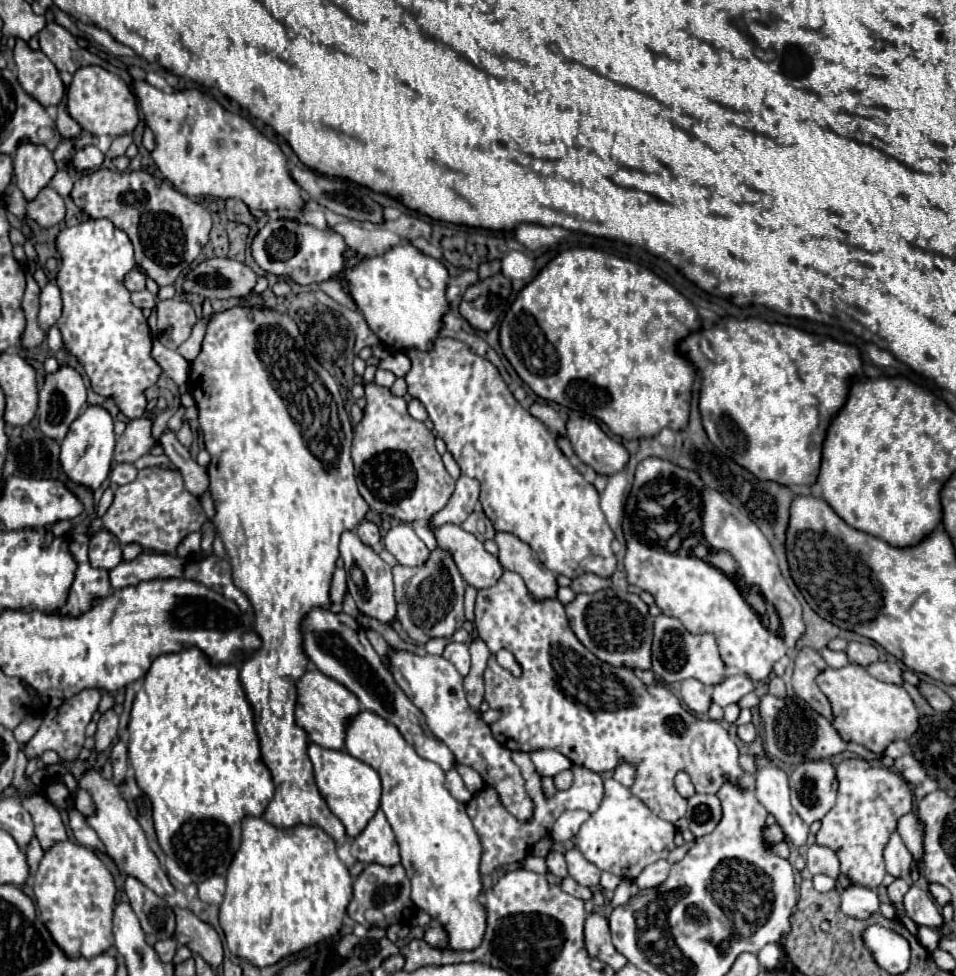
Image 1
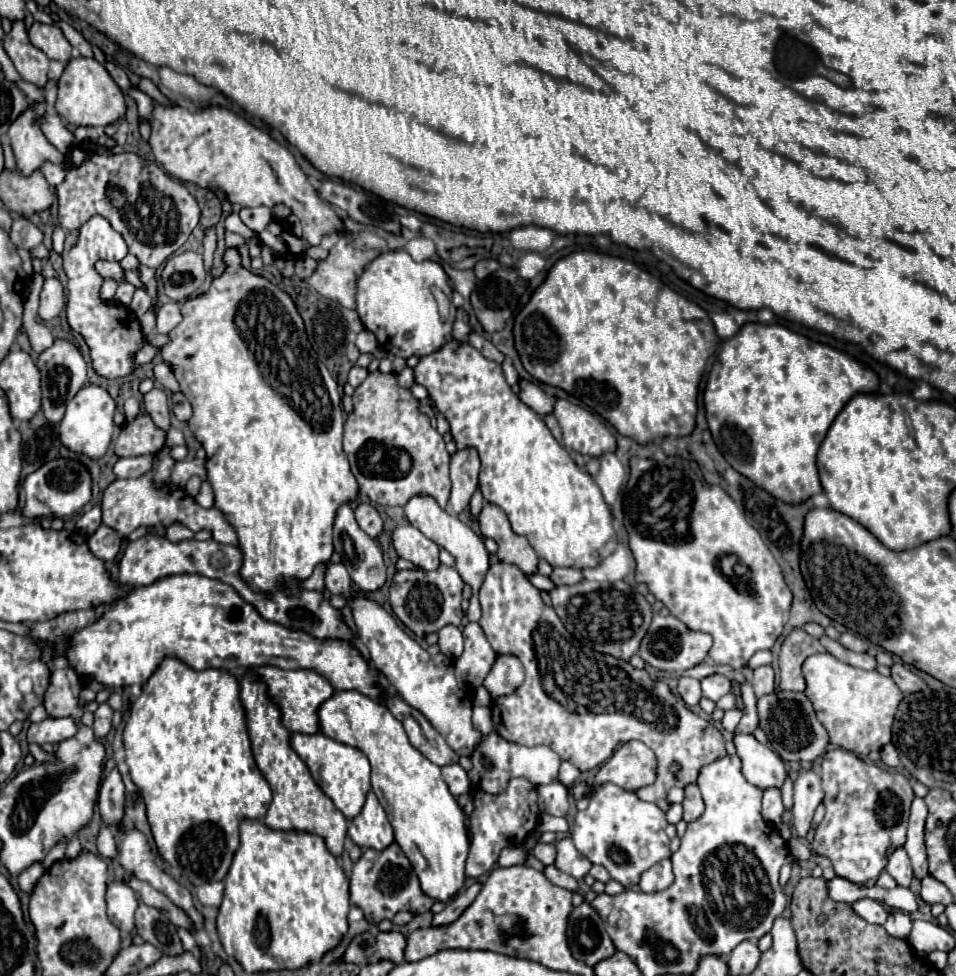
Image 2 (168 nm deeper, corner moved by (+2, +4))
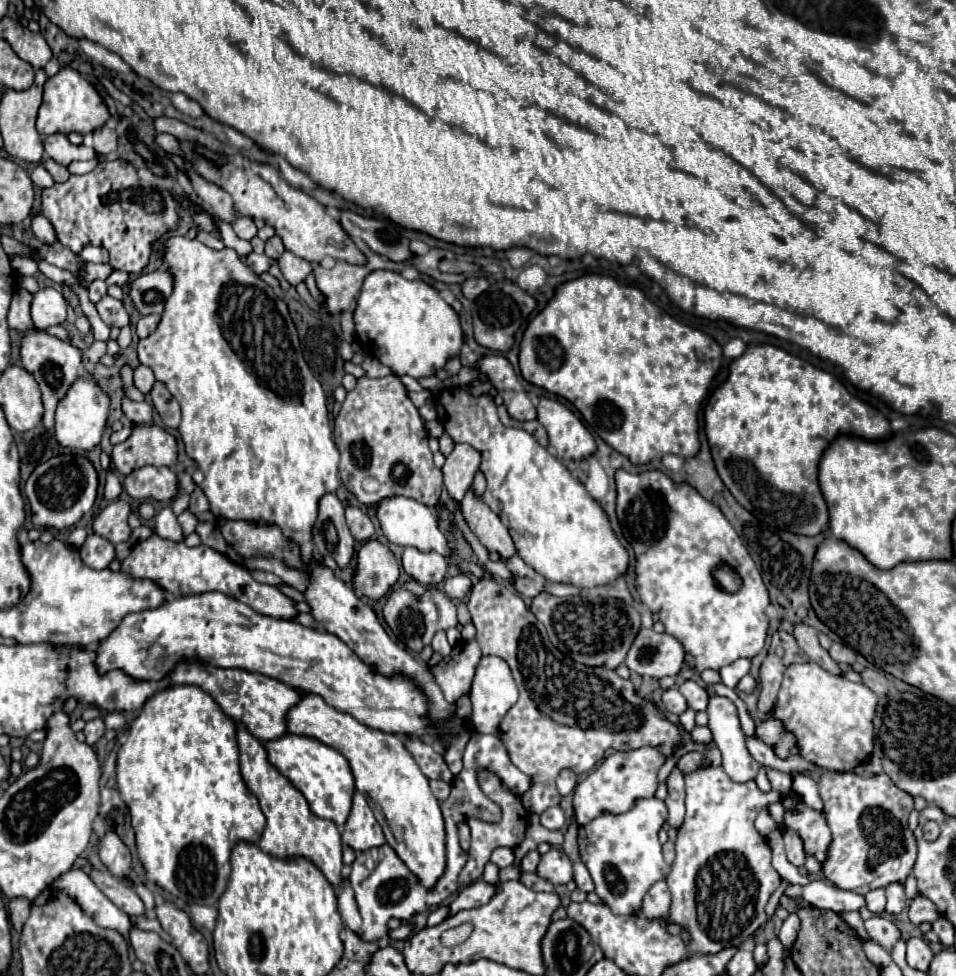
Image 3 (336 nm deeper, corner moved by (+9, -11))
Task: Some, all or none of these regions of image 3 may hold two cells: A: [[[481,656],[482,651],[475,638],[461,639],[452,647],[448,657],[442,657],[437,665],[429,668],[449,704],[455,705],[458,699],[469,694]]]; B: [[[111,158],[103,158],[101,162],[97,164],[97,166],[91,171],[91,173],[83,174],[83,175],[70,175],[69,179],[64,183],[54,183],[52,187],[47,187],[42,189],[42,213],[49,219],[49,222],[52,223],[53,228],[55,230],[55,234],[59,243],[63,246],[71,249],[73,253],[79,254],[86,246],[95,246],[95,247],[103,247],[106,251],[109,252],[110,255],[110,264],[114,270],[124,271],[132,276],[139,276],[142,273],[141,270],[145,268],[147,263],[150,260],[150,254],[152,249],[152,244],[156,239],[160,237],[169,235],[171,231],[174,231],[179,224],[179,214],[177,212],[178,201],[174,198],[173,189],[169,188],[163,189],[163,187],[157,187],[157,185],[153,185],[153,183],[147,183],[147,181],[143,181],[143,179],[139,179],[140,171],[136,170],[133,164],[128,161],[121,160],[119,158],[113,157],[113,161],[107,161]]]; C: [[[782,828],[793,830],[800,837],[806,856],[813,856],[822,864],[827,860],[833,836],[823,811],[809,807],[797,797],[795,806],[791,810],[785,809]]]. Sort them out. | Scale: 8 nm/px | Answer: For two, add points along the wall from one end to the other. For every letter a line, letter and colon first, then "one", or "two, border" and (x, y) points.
A: one
B: one
C: one

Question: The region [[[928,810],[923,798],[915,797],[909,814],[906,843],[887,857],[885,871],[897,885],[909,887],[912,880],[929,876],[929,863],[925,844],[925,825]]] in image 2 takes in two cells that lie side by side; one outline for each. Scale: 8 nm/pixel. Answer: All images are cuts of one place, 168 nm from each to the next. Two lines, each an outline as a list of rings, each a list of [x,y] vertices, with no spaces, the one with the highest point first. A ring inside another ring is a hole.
[[[915,797],[911,805],[906,843],[903,844],[903,848],[906,849],[908,857],[910,857],[913,874],[916,879],[924,879],[929,876],[929,863],[925,844],[925,825],[928,814],[924,799]]]
[[[898,847],[887,857],[885,871],[896,880],[897,885],[909,887],[915,878],[906,849]]]

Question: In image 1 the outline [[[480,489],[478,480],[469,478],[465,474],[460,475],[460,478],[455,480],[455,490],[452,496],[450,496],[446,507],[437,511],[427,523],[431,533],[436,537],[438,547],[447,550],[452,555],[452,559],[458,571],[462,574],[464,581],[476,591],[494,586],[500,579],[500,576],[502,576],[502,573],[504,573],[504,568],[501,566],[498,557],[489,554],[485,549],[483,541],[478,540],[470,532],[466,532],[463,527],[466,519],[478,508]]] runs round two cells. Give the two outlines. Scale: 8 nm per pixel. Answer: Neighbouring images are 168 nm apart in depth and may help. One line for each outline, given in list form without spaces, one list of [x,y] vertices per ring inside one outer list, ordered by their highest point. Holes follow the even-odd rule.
[[[465,474],[460,475],[460,478],[455,480],[455,490],[448,504],[430,518],[427,523],[428,528],[442,524],[463,525],[470,514],[478,508],[480,489],[478,480],[469,478]]]
[[[442,524],[430,528],[438,547],[447,550],[460,574],[476,591],[490,588],[504,573],[497,556],[489,554],[483,541],[466,532],[463,525]]]

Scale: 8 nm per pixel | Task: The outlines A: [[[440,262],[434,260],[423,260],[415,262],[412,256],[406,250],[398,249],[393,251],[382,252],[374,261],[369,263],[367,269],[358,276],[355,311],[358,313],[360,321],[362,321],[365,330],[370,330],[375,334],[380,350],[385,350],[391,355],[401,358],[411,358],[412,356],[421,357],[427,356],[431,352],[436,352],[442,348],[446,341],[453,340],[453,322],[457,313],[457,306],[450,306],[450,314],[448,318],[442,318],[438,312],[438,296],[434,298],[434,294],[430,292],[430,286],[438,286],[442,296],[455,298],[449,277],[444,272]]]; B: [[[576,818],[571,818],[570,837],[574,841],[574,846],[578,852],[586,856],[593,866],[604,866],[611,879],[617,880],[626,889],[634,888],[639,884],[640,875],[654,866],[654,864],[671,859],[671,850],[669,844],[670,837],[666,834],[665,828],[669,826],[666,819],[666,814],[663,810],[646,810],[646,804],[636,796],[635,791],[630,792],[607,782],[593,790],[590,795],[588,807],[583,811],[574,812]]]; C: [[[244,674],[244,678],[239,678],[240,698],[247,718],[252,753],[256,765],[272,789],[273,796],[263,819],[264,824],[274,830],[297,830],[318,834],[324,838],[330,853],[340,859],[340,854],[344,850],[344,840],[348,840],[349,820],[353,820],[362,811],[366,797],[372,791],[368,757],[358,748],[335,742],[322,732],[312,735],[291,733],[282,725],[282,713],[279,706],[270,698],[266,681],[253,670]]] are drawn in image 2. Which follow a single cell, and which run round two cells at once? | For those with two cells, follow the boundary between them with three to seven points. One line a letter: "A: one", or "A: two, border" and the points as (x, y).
A: one
B: one
C: two, border (291, 733), (291, 747), (305, 763), (321, 791), (348, 820)

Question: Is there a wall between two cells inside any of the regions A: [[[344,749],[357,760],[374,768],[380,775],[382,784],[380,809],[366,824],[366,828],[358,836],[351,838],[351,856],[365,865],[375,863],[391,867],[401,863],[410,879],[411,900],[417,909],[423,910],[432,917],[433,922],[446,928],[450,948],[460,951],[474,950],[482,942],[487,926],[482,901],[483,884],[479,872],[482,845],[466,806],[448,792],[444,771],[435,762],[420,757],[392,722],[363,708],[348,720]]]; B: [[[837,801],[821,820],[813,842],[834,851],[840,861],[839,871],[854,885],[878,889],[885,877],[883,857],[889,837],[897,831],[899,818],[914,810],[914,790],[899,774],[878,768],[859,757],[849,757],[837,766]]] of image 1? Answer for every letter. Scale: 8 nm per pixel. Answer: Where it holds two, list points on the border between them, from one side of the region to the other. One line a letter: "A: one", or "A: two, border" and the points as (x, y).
A: two, border (380, 808), (394, 834), (401, 862)
B: one

